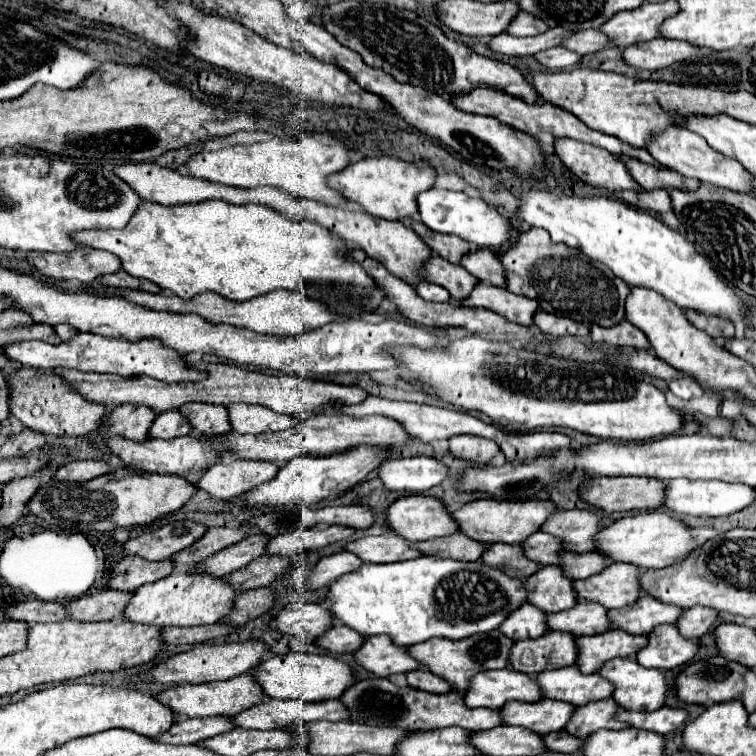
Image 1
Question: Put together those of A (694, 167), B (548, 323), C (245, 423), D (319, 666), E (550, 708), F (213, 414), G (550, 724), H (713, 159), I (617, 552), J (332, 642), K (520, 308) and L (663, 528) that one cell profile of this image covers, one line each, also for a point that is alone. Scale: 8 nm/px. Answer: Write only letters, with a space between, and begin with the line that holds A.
A H
B
C
D
E G
F
I L
J
K

